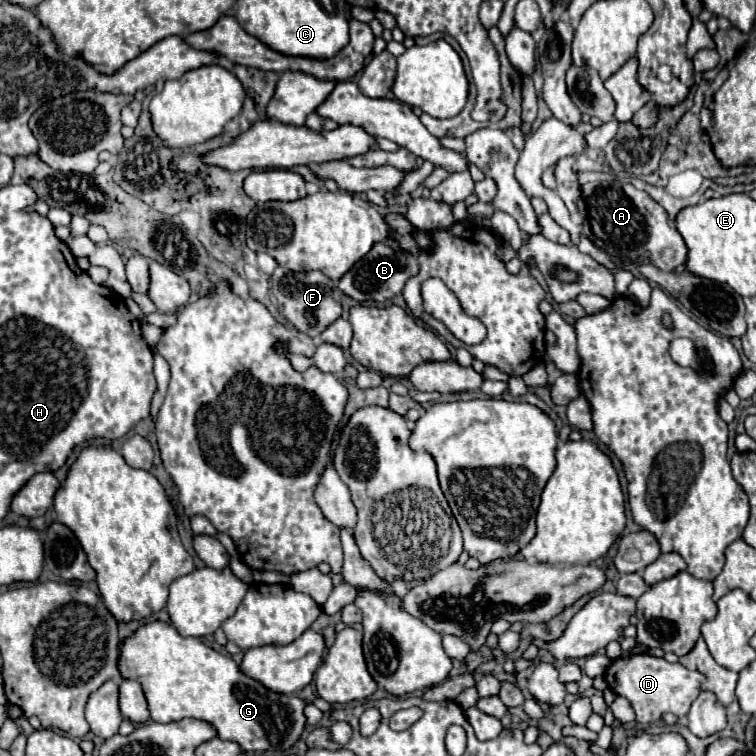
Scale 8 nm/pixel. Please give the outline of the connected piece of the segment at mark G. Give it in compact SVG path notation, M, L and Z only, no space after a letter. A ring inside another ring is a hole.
M160 620L148 622L148 624L144 624L144 626L140 626L132 636L128 636L128 638L122 642L122 648L120 648L118 670L120 670L122 678L130 678L130 680L140 682L140 686L142 686L142 690L144 690L144 694L146 694L148 710L150 710L154 722L174 722L174 720L182 720L184 716L188 716L188 718L198 718L198 720L208 720L212 726L216 726L218 736L220 736L222 740L236 740L236 742L242 746L242 750L246 750L246 752L288 750L288 748L294 746L294 742L300 738L300 734L302 734L302 730L304 730L304 726L306 726L306 718L304 718L304 706L306 706L306 702L304 702L304 700L300 700L300 698L296 698L296 696L288 696L288 694L286 694L286 696L284 696L284 694L276 694L276 692L272 692L272 690L268 690L268 694L266 694L266 688L260 686L260 682L248 678L246 674L240 674L238 664L236 664L230 656L224 656L224 654L220 654L220 652L216 652L216 650L204 646L198 638L184 638L184 636L180 636L180 634L176 632L176 628L174 628L172 624L168 624L168 622L160 622Z

